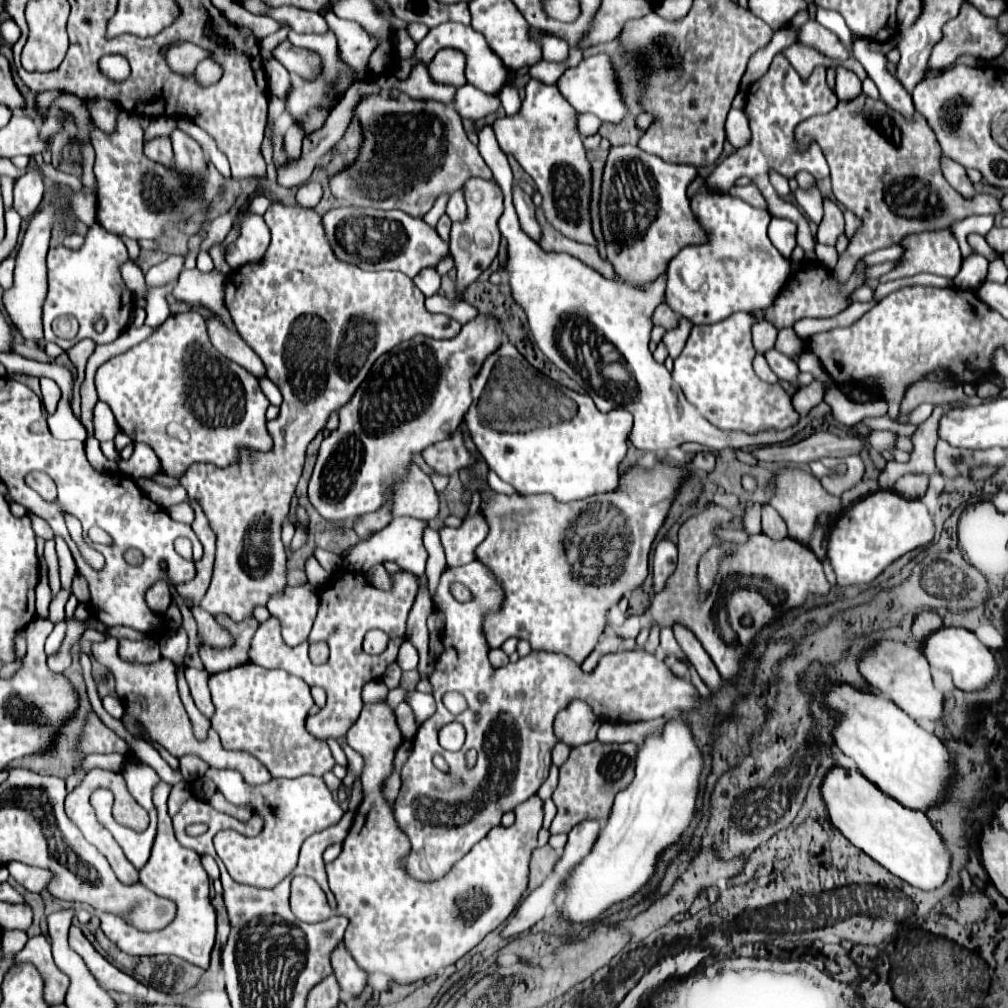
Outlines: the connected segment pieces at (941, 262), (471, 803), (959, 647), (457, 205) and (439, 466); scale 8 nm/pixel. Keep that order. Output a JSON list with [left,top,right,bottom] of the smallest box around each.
[[880,227,962,283],[392,561,700,883],[924,627,1000,691],[446,187,466,221],[422,429,472,475]]

